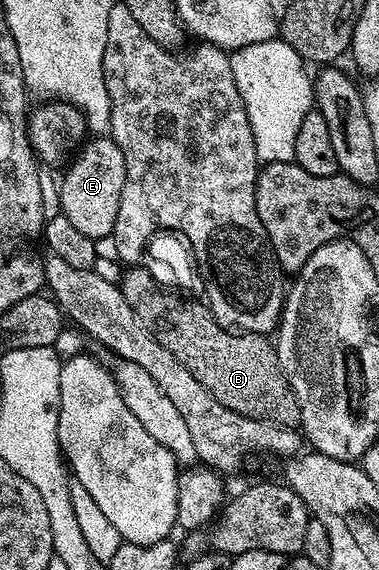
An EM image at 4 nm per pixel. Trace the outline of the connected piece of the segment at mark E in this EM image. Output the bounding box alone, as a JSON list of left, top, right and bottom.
[59,136,126,241]

